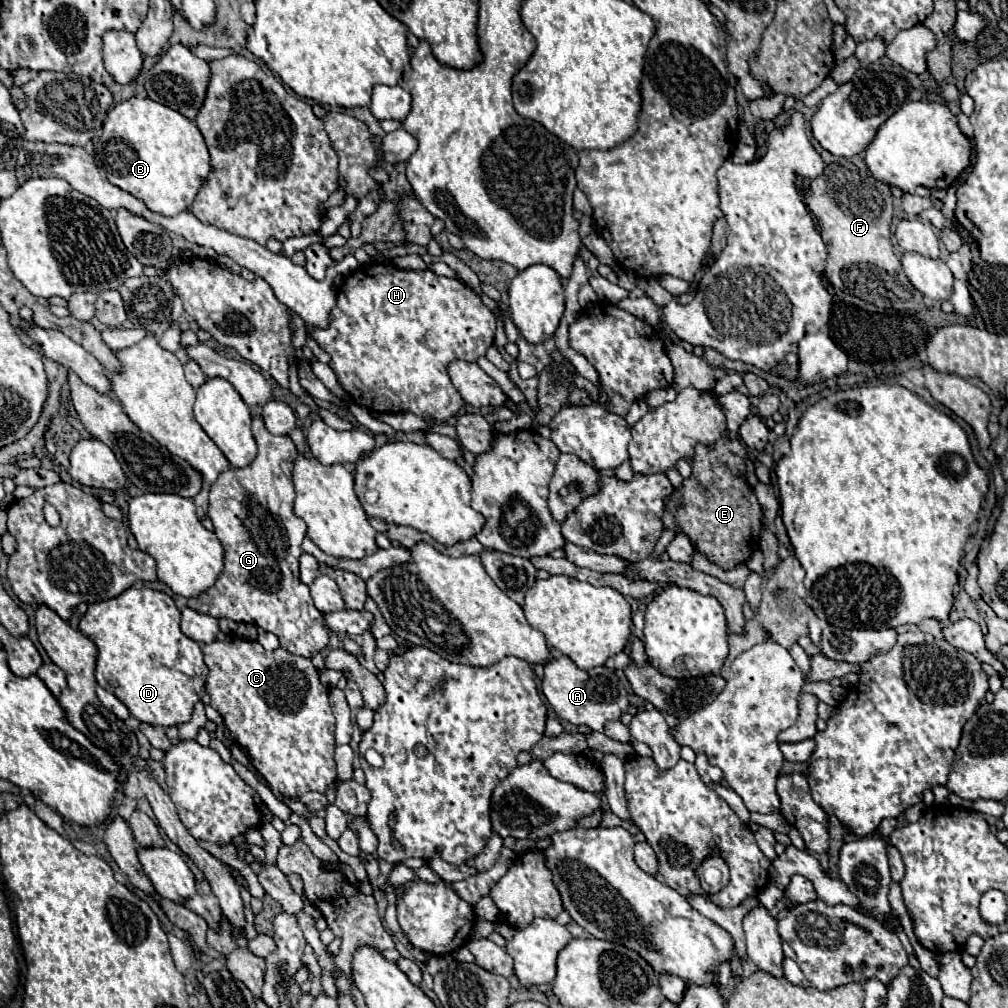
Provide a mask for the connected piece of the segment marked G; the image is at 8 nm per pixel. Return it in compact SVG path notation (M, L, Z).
M259 414L253 416L253 438L257 442L257 458L245 468L229 468L221 472L217 482L209 492L209 518L215 526L215 534L223 546L225 566L215 584L201 592L197 598L189 598L189 608L197 612L209 612L215 618L227 616L237 622L255 624L267 632L273 632L281 648L291 654L311 658L315 652L323 650L329 644L329 630L321 624L321 612L313 606L309 588L299 580L299 556L301 542L305 538L305 522L293 514L293 484L291 470L293 460L297 458L297 448L289 436L273 436Z

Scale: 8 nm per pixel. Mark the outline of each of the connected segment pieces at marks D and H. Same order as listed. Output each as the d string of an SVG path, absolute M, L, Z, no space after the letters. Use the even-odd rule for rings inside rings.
M127 588L117 598L89 606L79 622L79 630L89 636L97 650L95 678L113 692L139 722L151 726L179 726L191 720L209 674L197 642L179 630L179 610L175 602L151 588Z
M369 262L369 264L363 264L357 270L353 270L343 280L343 284L339 288L337 304L329 312L329 326L327 328L311 326L309 334L331 356L331 362L329 362L331 370L337 374L337 380L345 388L345 392L359 406L363 406L363 408L367 408L371 412L413 412L413 414L417 414L421 418L433 418L435 422L443 422L443 420L449 420L451 416L455 416L461 410L461 406L463 406L463 400L461 400L459 392L455 390L455 386L451 384L451 380L447 376L447 364L451 360L457 360L457 358L461 358L461 360L477 360L479 356L483 356L487 352L487 348L493 346L495 328L497 328L497 324L495 324L495 316L491 314L491 310L461 280L437 276L437 274L433 274L429 270L403 270L403 268L397 268L397 266L389 264L389 262Z

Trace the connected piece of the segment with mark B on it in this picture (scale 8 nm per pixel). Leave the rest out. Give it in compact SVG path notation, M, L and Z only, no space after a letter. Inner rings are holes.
M137 96L111 108L95 156L113 186L129 192L161 216L189 210L211 172L209 152L197 124L159 102Z

